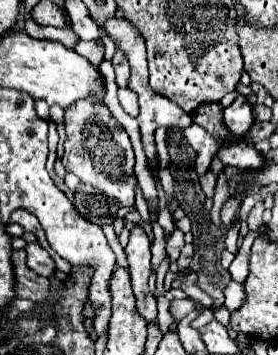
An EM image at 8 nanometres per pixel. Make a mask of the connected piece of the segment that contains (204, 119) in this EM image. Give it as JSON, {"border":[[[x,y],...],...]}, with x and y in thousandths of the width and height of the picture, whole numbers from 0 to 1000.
{"border":[[[777,290],[777,296],[719,296],[691,318],[691,341],[705,352],[734,358],[799,414],[820,414],[820,408],[849,403],[849,386],[835,375],[820,375],[820,363],[806,363],[799,313],[806,313],[806,301],[791,290]]]}

